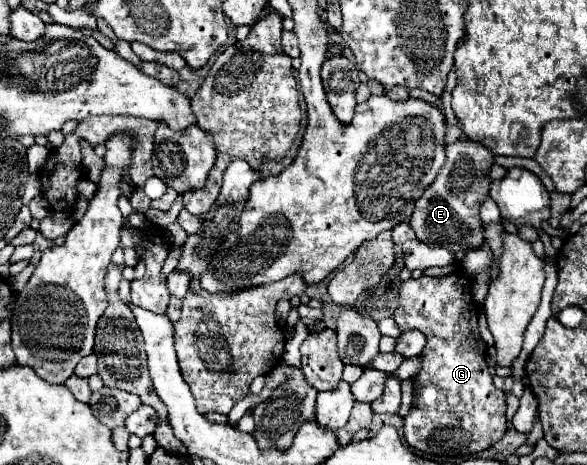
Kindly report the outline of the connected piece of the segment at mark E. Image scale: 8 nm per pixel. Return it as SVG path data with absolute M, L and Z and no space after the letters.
M470 139L454 141L446 145L446 163L436 175L434 183L416 201L416 209L410 217L412 229L418 241L432 247L444 247L448 251L458 251L466 247L480 245L482 221L480 221L480 201L488 197L490 177L488 171L494 165L494 155L484 149L484 145Z

